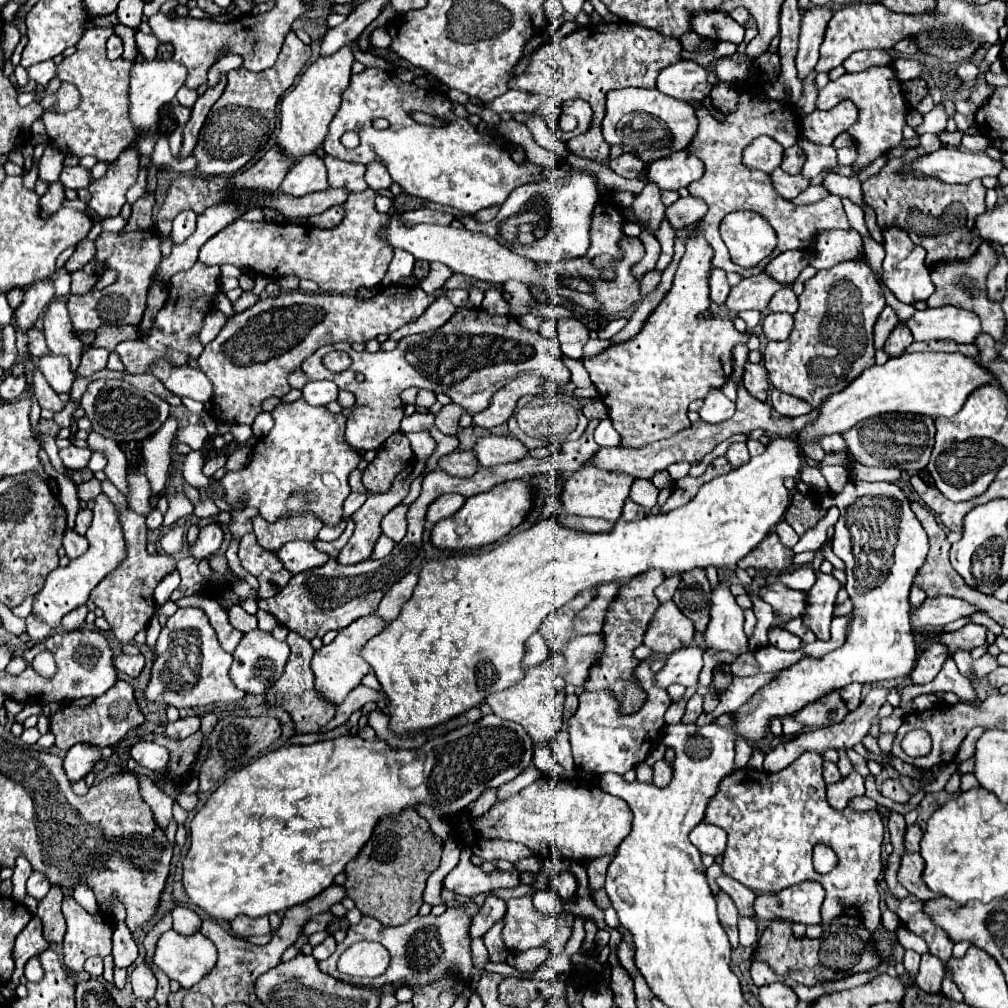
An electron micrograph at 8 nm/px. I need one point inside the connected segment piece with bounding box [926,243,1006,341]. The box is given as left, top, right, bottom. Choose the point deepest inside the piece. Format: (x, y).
(963, 285)

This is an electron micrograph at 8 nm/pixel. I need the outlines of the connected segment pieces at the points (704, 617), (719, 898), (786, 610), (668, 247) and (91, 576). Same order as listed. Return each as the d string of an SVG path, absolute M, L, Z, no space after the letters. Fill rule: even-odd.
M696 569L694 573L682 573L682 577L684 577L682 583L694 583L694 585L686 585L678 589L672 601L688 619L692 619L696 631L704 633L710 619L710 595L712 595L710 583L706 579L706 571Z
M722 891L718 895L714 895L714 897L716 897L716 903L718 903L718 919L720 919L724 931L730 937L732 949L736 949L738 947L738 929L736 929L738 911L734 911L734 901L726 893L722 893Z
M770 583L760 589L760 597L772 605L774 613L782 617L782 621L790 621L794 617L802 617L806 611L806 591L790 589L784 583Z
M664 219L662 227L658 229L656 233L656 239L660 241L662 245L662 253L660 253L660 259L656 263L656 269L664 271L668 267L668 263L672 261L672 255L674 255L674 237L676 237L676 231L670 227L670 223Z
M98 495L96 503L94 503L94 519L90 529L86 531L86 539L90 543L88 551L70 561L66 567L58 567L54 569L48 577L46 577L46 585L44 589L38 593L32 613L36 613L38 617L42 617L50 627L58 627L60 619L70 613L72 609L86 605L90 591L110 573L114 571L114 567L118 567L118 563L122 563L122 559L126 559L126 543L124 543L124 535L122 535L122 525L120 525L120 511L116 509L116 505L112 505L110 499L106 499L106 495Z

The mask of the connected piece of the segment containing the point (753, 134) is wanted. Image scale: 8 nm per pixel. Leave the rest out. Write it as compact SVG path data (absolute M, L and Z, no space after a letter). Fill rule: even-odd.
M742 97L736 113L724 115L722 121L713 116L709 108L698 107L696 109L700 125L698 125L698 133L694 135L688 151L692 155L696 155L698 159L702 159L704 175L702 175L702 179L690 183L688 191L694 197L702 197L708 205L706 217L696 225L696 229L690 233L690 237L698 235L698 231L702 231L702 235L706 235L706 241L714 249L714 257L712 257L714 267L720 267L724 271L736 271L742 277L752 277L752 275L762 273L766 263L772 261L774 257L778 257L780 253L784 253L786 249L812 251L816 237L822 231L850 229L844 205L838 197L828 195L826 199L822 199L818 203L798 207L798 205L782 199L774 191L770 175L757 169L750 169L742 163L742 151L746 149L746 145L762 135L768 135L768 137L780 141L784 147L792 147L796 143L796 139L800 137L800 127L796 123L794 111L788 105L784 105L780 101L772 101L772 99L756 101L756 97ZM742 209L750 209L750 211L756 211L758 215L762 215L772 225L772 229L776 231L776 237L778 237L778 245L768 255L768 259L750 267L750 269L738 267L736 263L730 261L730 255L724 255L724 241L720 239L720 233L718 233L718 225L724 219L724 215L728 215L732 211L742 211Z

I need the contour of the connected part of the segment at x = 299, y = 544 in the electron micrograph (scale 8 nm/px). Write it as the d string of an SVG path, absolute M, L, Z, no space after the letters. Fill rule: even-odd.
M290 541L284 547L280 547L276 553L292 575L308 571L328 561L328 555L318 551L310 541Z

